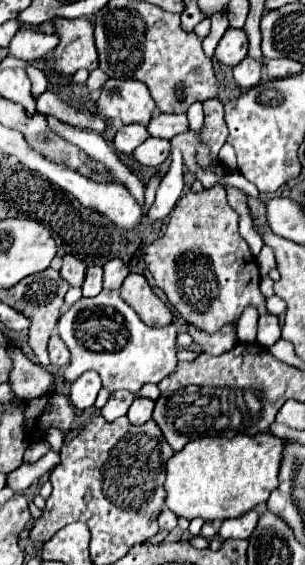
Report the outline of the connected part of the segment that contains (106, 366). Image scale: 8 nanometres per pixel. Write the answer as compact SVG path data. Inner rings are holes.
M102 289L96 297L92 299L80 299L76 301L58 321L58 335L70 349L70 365L64 369L64 379L70 383L74 377L80 377L84 371L92 369L98 371L102 377L102 387L112 391L118 389L128 389L132 393L138 393L144 383L160 383L164 377L174 373L178 359L176 359L176 329L174 325L166 327L148 327L144 325L138 317L136 311L126 305L118 293L110 293Z

